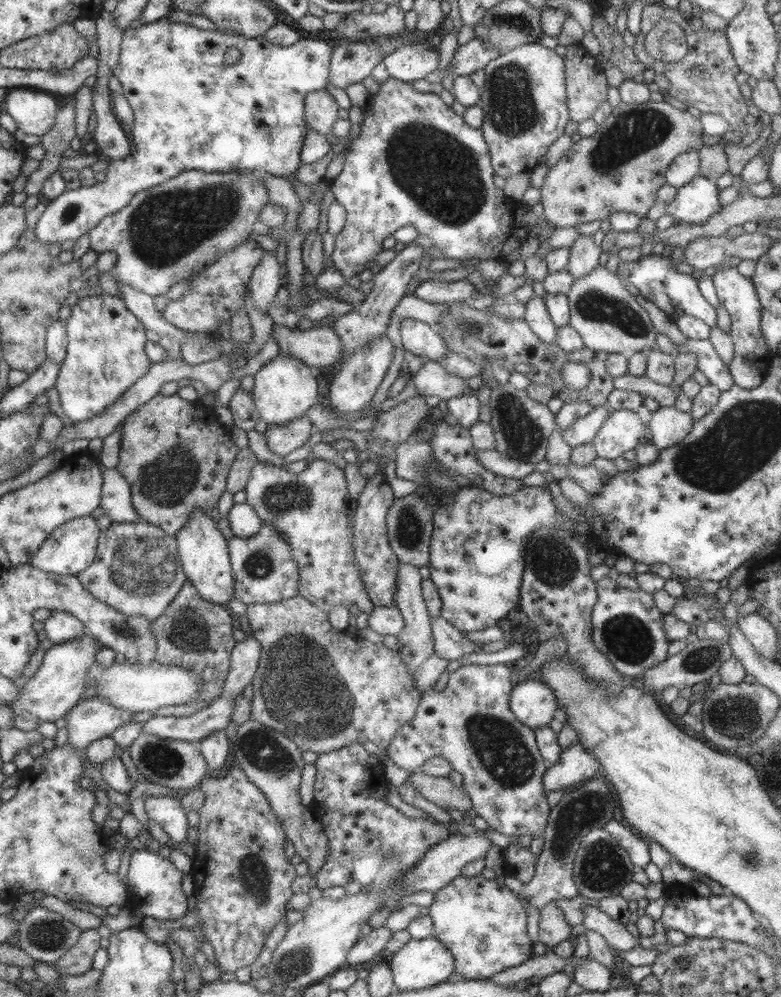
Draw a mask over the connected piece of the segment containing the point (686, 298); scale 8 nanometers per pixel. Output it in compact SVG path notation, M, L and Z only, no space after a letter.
M649 254L643 256L635 263L617 264L617 275L625 282L633 285L638 291L639 295L645 300L652 302L659 310L662 310L669 319L676 319L683 314L689 314L702 320L710 327L716 324L716 311L711 307L698 290L697 280L692 278L690 274L682 274L677 272L671 266L671 257L669 260L663 258L663 255Z

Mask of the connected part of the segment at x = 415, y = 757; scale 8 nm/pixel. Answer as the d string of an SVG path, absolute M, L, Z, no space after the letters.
M467 663L456 667L455 671L448 674L448 681L441 692L420 694L415 715L395 733L386 752L399 769L407 770L410 774L419 772L428 759L440 757L447 760L451 769L463 778L462 785L469 795L471 810L485 820L489 829L513 839L530 835L531 840L535 840L539 836L544 838L546 818L550 811L541 785L548 765L540 756L533 729L519 723L509 709L512 689L509 674L509 664Z

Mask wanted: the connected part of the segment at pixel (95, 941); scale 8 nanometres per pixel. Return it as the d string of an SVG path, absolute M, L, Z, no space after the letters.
M95 929L80 932L77 942L65 951L55 962L58 974L65 976L83 975L91 968L91 960L95 950L99 948L99 934Z

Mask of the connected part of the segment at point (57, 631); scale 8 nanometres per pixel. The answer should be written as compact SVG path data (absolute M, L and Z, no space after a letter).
M53 609L42 624L46 638L53 644L68 643L84 633L83 623L64 610Z

